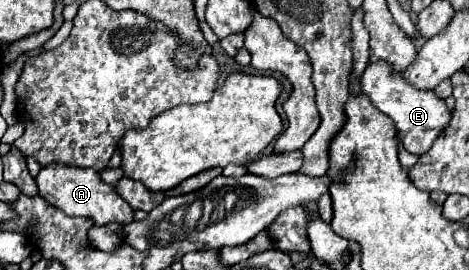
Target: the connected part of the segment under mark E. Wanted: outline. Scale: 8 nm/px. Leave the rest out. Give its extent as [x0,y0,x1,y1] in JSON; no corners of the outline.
[361,63,451,155]

